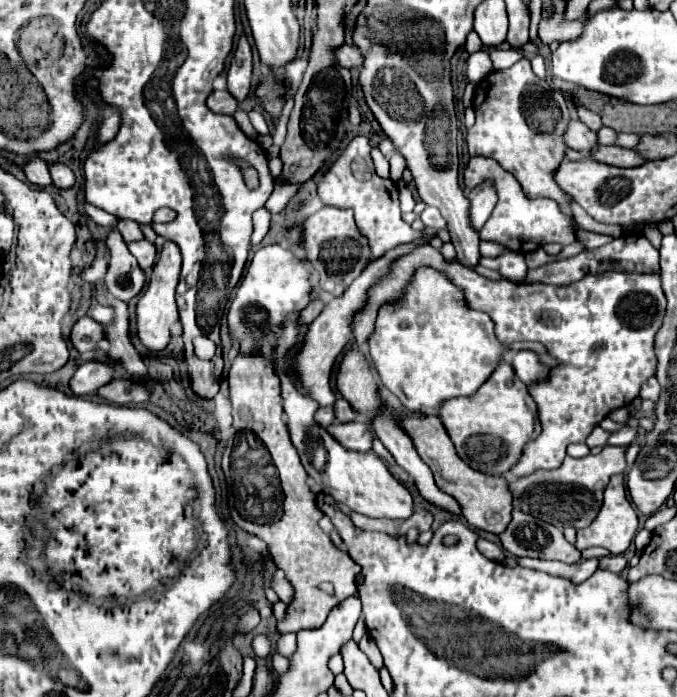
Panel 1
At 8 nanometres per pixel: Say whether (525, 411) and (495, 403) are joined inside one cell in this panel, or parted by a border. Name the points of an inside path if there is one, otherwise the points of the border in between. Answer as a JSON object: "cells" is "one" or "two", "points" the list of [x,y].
{"cells":"one","points":[[516,413]]}

